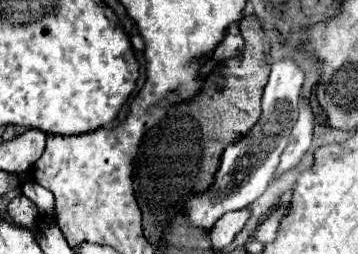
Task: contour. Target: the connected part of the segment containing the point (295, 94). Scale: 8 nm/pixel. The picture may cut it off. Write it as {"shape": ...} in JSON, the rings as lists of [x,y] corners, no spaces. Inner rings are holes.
{"shape":[[[286,57],[272,63],[270,79],[264,87],[264,97],[262,97],[262,117],[240,141],[230,143],[224,149],[212,185],[206,191],[192,195],[184,201],[186,221],[192,229],[210,231],[224,213],[244,209],[266,191],[266,187],[272,181],[272,173],[276,171],[276,165],[280,161],[280,155],[288,145],[292,125],[296,123],[302,83],[304,83],[304,73],[292,59]]]}

